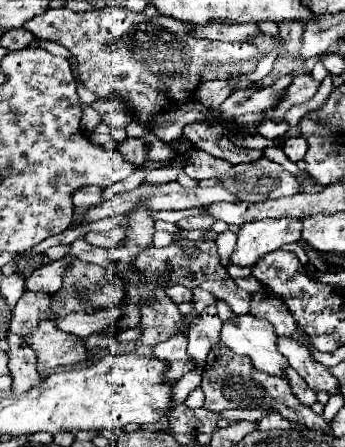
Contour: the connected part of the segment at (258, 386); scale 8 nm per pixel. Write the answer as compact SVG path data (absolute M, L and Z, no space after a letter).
M217 343L207 357L207 375L211 375L211 391L205 393L205 409L209 411L225 411L225 409L273 409L281 413L289 421L303 423L311 429L323 431L325 421L321 415L313 413L311 407L305 407L299 403L299 399L291 393L291 387L285 377L279 375L265 375L265 371L257 371L253 363L249 363L249 357L237 355L229 351L229 347Z

